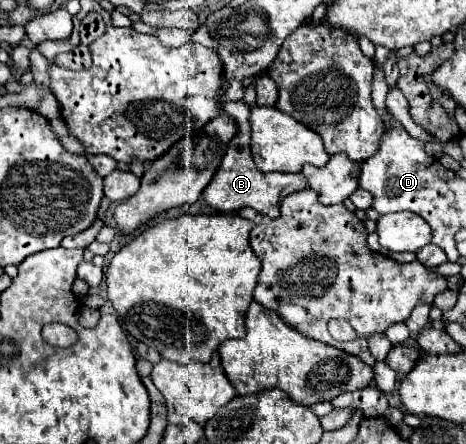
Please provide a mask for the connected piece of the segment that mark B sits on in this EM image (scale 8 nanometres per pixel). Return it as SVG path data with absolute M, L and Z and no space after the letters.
M239 100L239 102L225 102L223 110L237 120L239 132L229 142L229 148L223 156L223 162L221 162L217 174L213 176L209 186L203 190L203 200L219 212L237 212L237 210L249 206L249 208L255 208L269 218L277 218L283 198L293 194L293 192L305 190L307 188L307 178L301 172L297 172L297 174L281 174L281 172L265 174L265 172L257 170L257 166L253 162L253 156L251 156L251 148L249 148L249 140L251 140L249 110L251 108L243 100Z

